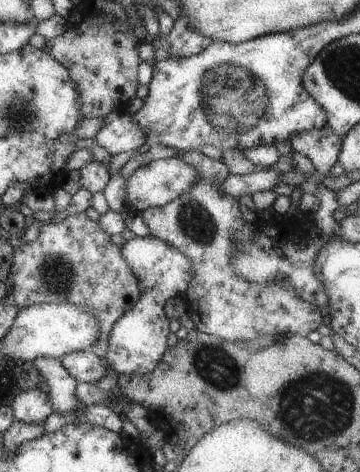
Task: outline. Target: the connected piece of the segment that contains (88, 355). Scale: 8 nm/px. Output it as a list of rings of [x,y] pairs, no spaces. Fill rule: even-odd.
[[[90,349],[80,352],[70,352],[60,359],[60,362],[68,374],[78,383],[96,384],[103,377],[109,375],[109,367],[104,366],[102,358]]]

